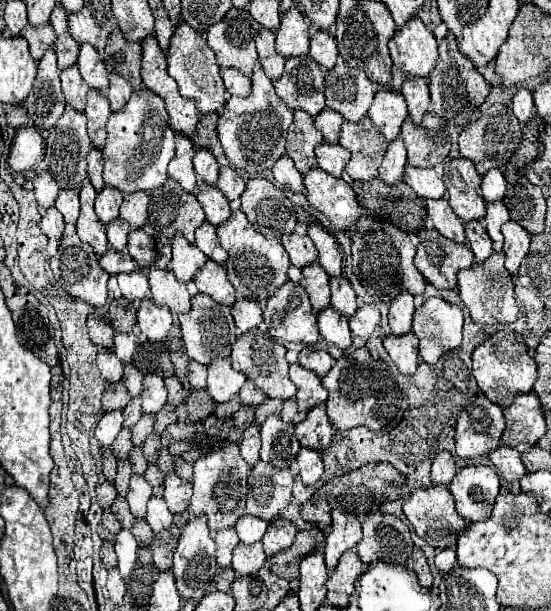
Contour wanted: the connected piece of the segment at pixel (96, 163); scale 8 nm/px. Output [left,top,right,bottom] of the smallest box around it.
[88,148,104,192]

